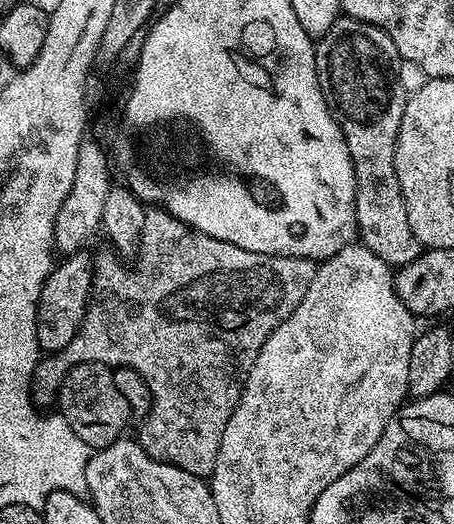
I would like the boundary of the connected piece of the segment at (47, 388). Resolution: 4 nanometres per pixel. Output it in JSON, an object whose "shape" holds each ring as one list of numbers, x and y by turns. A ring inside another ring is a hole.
{"shape":[[160,207,146,212,143,230,145,266,138,273,132,273,131,270,125,269,126,262,113,251,96,254,93,257,93,292,89,305,85,308,85,318,75,339,71,339,67,347,63,347,57,353,42,356,37,362,37,370,33,376,33,396,36,404,41,407,52,406,56,402,58,393,61,392,63,379,79,363,104,361,110,367,124,367,139,371,139,375,143,375,147,387,151,387,153,392,153,412,140,426,142,429,139,443,143,451,147,451,151,459,174,465,183,471,191,471,191,475,196,477,212,478,215,471,215,459,223,443,223,431,227,431,227,423,239,403,241,392,245,389,247,379,251,375,251,367,255,367,255,359,259,359,259,351,263,351,263,343,267,343,267,339,271,339,271,331,275,331,275,327,279,327,279,323,288,319,295,311,295,307,303,303,303,295,307,295,309,285,315,279,319,268,318,262,309,261,306,257,277,257,274,254,267,257,253,257,253,253,241,253,242,250,243,247,223,245,218,241,209,241,209,237,201,237,201,234,189,233,184,226,178,224,178,220,169,220,169,215]]}

